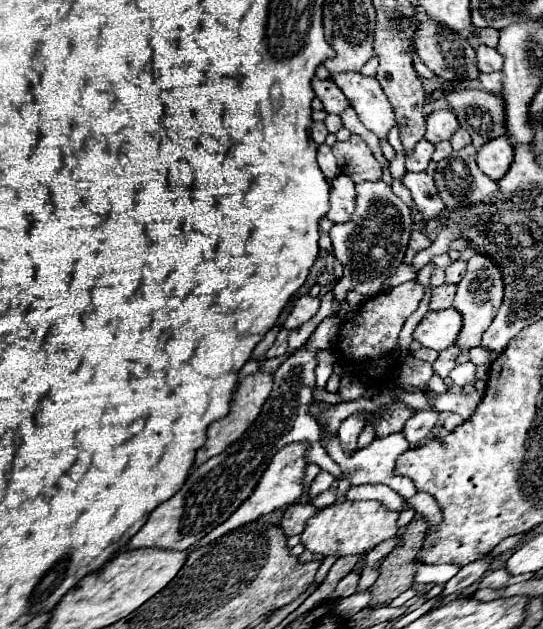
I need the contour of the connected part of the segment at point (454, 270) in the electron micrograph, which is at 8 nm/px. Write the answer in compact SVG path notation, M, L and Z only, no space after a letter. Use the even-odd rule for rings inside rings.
M458 259L454 261L452 265L446 267L446 283L460 283L460 279L464 277L464 271L466 271L466 261Z

